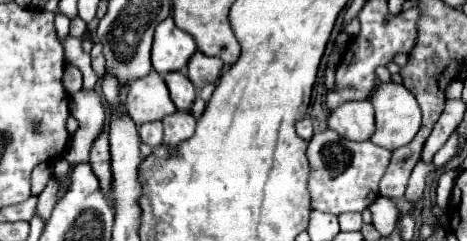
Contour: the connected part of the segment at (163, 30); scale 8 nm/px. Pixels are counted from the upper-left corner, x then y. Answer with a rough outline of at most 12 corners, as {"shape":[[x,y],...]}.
{"shape":[[173,23],[157,25],[153,69],[179,71],[197,47],[193,37]]}

